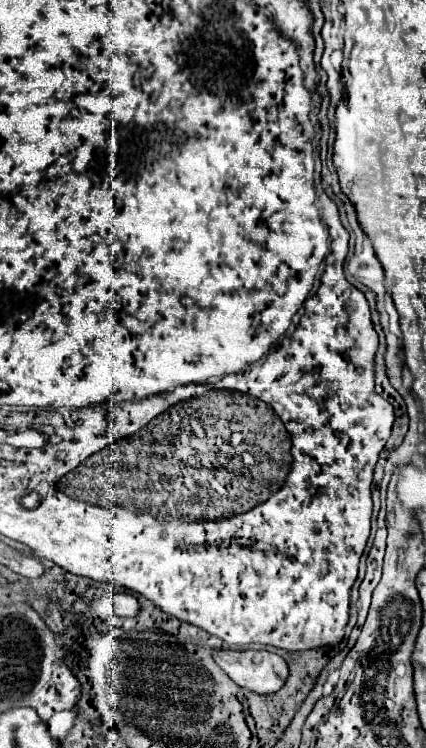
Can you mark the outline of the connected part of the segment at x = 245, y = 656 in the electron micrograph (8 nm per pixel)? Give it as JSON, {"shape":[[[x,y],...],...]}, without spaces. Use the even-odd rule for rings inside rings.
{"shape":[[[213,650],[213,660],[223,668],[223,672],[229,678],[233,678],[235,684],[257,694],[277,692],[279,688],[283,688],[289,676],[287,662],[279,654],[267,652],[267,650]]]}

